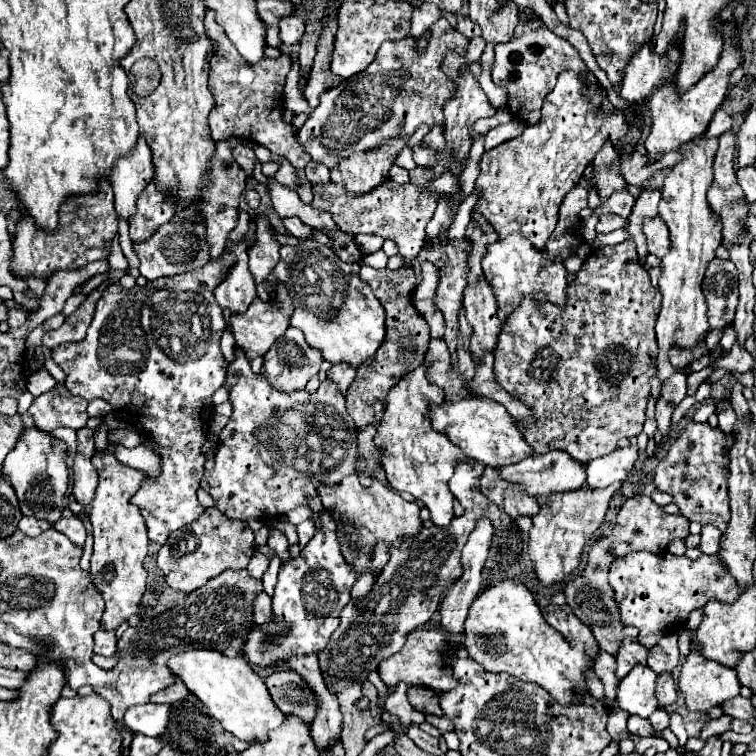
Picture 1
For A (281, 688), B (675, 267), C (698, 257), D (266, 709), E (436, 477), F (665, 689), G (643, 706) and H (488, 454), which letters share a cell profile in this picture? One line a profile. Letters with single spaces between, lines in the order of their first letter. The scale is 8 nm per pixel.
A
B C
D
E
F
G
H

